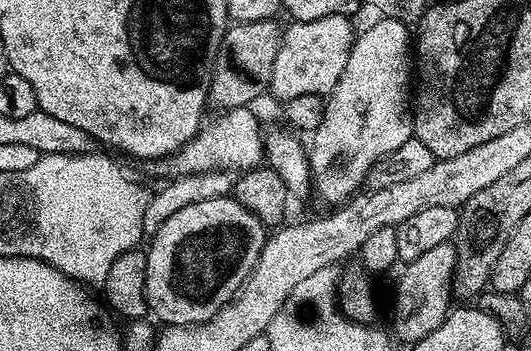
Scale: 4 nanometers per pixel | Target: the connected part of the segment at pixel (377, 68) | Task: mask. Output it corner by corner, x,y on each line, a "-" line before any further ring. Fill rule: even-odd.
376,18
376,21
365,30
364,33
357,35
352,41
352,49
350,50
350,58
346,58
346,70
342,70
342,78
338,78
338,82
334,86
334,90
329,92
324,105
324,117
322,122
311,133
312,148
307,149
308,167
312,170
312,179
310,181
314,192
317,192
326,203
332,204
328,206
339,206
346,200
351,200
353,195
361,191
362,185
367,181
368,171
376,165
377,160
383,160
389,152
398,150
398,146
402,146
402,142
413,139
412,118
410,115
410,81
414,76
414,68
410,63
410,28
407,23
398,20

